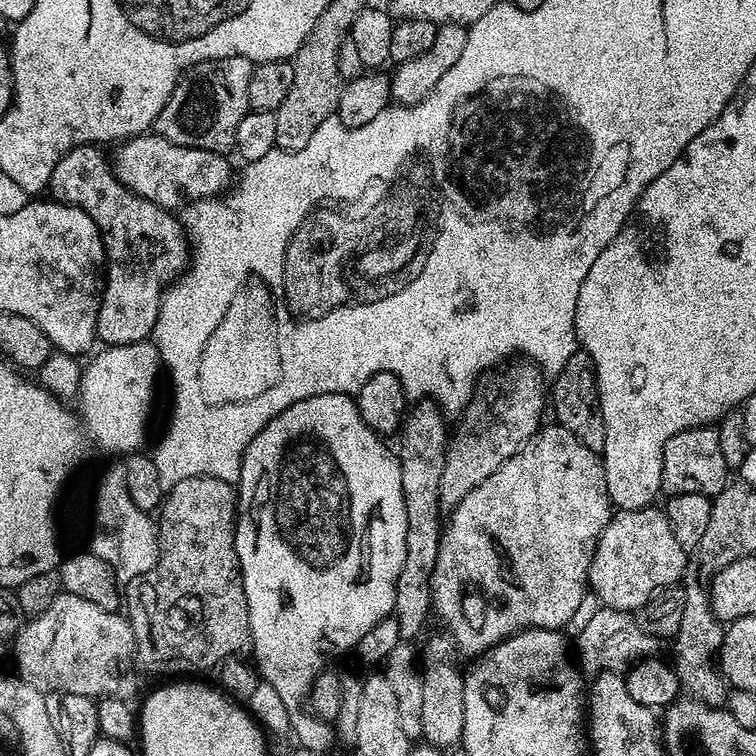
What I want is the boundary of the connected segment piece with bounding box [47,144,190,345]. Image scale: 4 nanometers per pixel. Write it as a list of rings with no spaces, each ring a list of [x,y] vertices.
[[[83,144],[70,149],[54,166],[54,174],[50,174],[48,179],[47,191],[51,199],[62,204],[72,204],[90,214],[104,239],[106,279],[102,284],[100,313],[96,323],[97,337],[104,340],[105,345],[133,344],[139,340],[148,340],[155,333],[160,297],[166,285],[175,281],[189,263],[189,239],[185,235],[184,225],[169,209],[159,208],[154,202],[130,191],[112,171],[109,157],[100,152],[103,151],[95,144]]]

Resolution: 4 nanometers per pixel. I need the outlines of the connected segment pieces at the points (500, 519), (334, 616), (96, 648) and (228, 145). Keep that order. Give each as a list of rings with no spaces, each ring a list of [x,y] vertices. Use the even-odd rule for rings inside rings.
[[[552,422],[550,426],[541,427],[540,431],[521,448],[518,454],[514,454],[486,482],[480,486],[474,486],[462,502],[458,502],[456,508],[451,509],[449,518],[443,525],[440,534],[440,545],[438,546],[438,558],[434,562],[434,572],[432,574],[432,609],[434,616],[444,623],[443,631],[450,637],[455,651],[464,656],[479,658],[485,652],[489,652],[495,644],[500,644],[510,636],[524,631],[525,628],[555,628],[563,629],[574,618],[574,610],[578,610],[578,602],[589,591],[588,571],[592,555],[596,549],[598,538],[602,530],[607,526],[608,521],[614,515],[614,505],[608,498],[606,490],[606,478],[604,477],[604,466],[601,457],[595,452],[591,452],[570,430],[561,428],[559,424]]]
[[[343,392],[334,394],[318,394],[305,400],[291,404],[282,410],[266,425],[252,441],[244,452],[244,461],[240,467],[238,481],[238,503],[236,506],[236,553],[240,563],[240,573],[244,579],[246,602],[250,610],[250,652],[256,655],[255,667],[266,683],[278,690],[282,702],[290,710],[289,722],[291,731],[296,734],[299,747],[309,748],[317,754],[334,744],[334,728],[331,723],[319,720],[311,711],[298,712],[300,707],[305,707],[308,691],[312,684],[320,677],[321,672],[329,667],[328,660],[340,656],[343,652],[351,653],[358,641],[367,634],[378,622],[393,615],[394,594],[398,574],[402,574],[402,562],[406,562],[406,502],[402,494],[402,470],[400,458],[395,451],[392,452],[384,445],[385,437],[373,431],[362,420],[356,408],[355,399]]]
[[[61,591],[58,598],[54,598],[54,602],[50,602],[50,606],[46,606],[46,610],[42,610],[42,614],[31,617],[21,627],[20,631],[14,637],[14,645],[16,644],[16,668],[21,680],[25,680],[30,686],[34,686],[42,693],[65,692],[66,694],[82,694],[83,696],[91,696],[99,698],[101,696],[113,696],[114,698],[122,698],[131,701],[132,695],[136,692],[136,672],[137,665],[134,663],[136,654],[136,639],[134,638],[134,630],[130,626],[127,615],[121,614],[119,611],[107,612],[101,610],[99,606],[94,606],[94,602],[86,602],[86,598],[78,598],[74,594]]]
[[[241,56],[203,60],[181,76],[154,125],[155,135],[178,146],[228,154],[235,149],[238,122],[249,112],[253,61]]]

